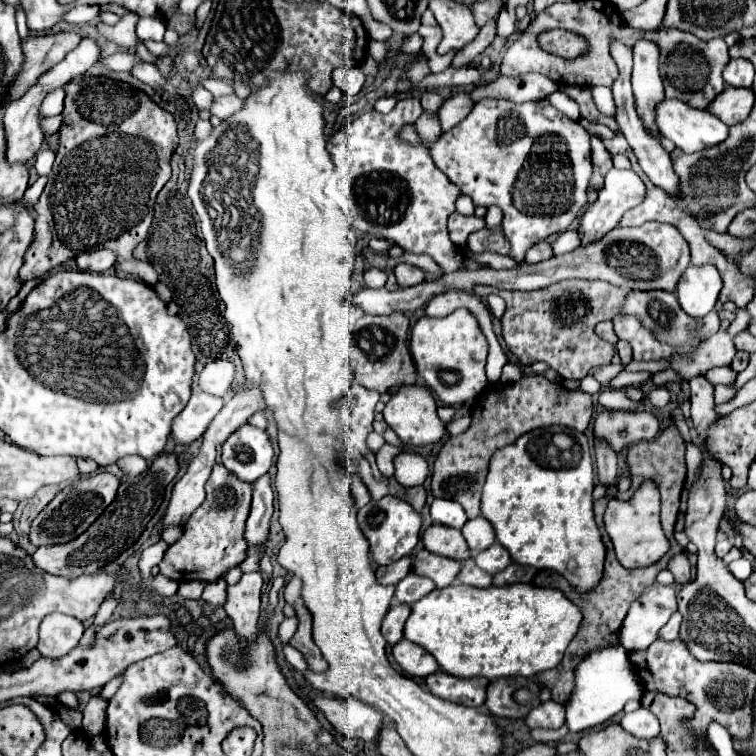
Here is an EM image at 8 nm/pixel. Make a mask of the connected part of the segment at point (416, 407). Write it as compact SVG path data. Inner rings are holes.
M402 385L384 407L384 421L394 429L398 439L410 447L424 447L438 443L446 435L446 423L436 415L436 401L422 385Z

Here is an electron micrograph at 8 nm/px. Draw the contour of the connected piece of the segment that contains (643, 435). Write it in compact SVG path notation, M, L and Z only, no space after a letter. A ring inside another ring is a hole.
M600 411L594 421L594 433L598 439L610 441L616 451L622 447L642 441L654 439L658 435L658 419L644 417L640 411Z

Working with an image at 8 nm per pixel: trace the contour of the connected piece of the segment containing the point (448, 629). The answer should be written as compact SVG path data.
M462 583L434 589L422 601L412 605L412 613L404 627L404 637L424 647L438 661L444 673L454 677L486 677L488 681L502 677L532 677L540 671L554 669L570 641L574 639L582 621L580 609L564 597L562 591L552 587L539 587L533 583L514 583L506 587L470 587Z

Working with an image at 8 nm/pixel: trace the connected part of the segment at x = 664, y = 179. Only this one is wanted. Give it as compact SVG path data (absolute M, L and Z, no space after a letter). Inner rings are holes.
M614 41L614 45L612 45L612 57L614 57L614 61L618 63L618 69L620 69L620 75L618 75L618 79L614 81L614 87L612 87L612 91L614 91L614 101L616 101L616 107L618 107L618 113L616 113L618 127L620 127L620 131L624 133L624 137L626 137L630 149L634 151L634 155L636 155L640 167L642 167L642 171L648 175L648 179L650 179L656 187L664 189L670 197L678 197L678 195L680 195L680 177L676 175L676 171L674 171L674 167L672 167L670 155L664 151L664 147L662 147L658 141L654 141L654 137L650 137L650 133L646 133L646 129L642 129L642 123L638 121L638 113L636 113L636 109L634 109L634 93L632 93L632 87L630 87L632 49L626 47L626 45L622 45L620 41Z

